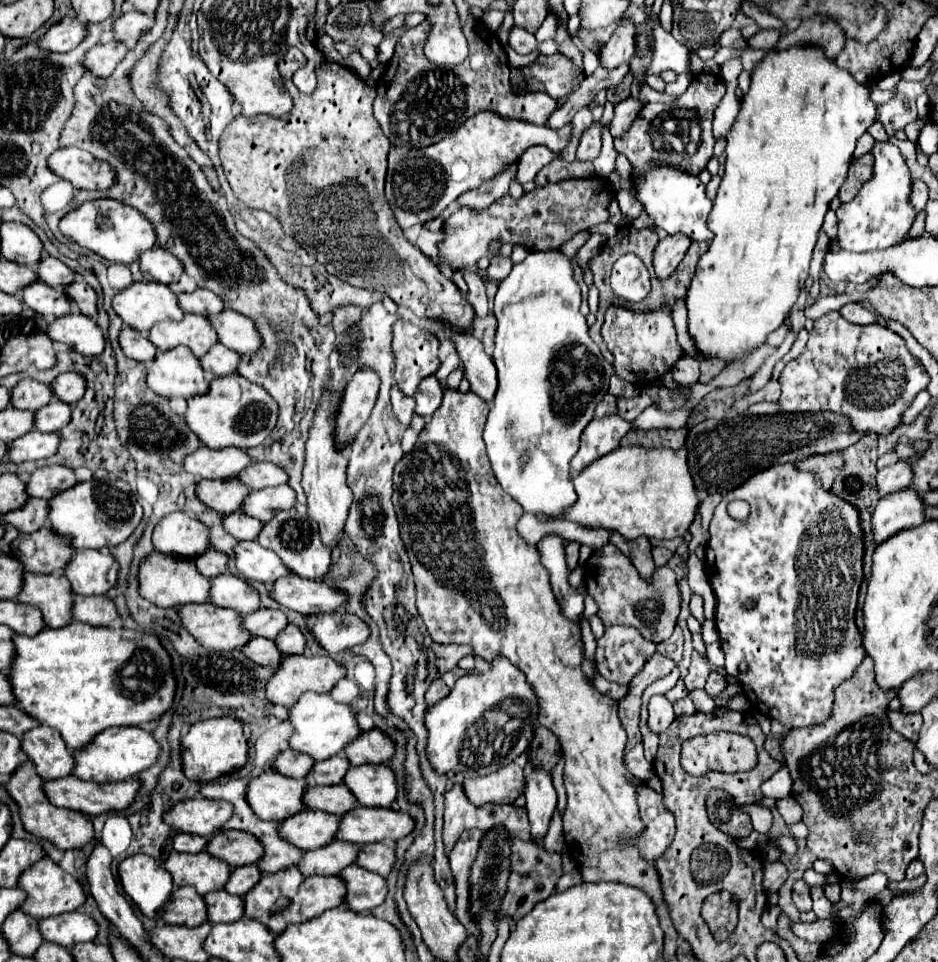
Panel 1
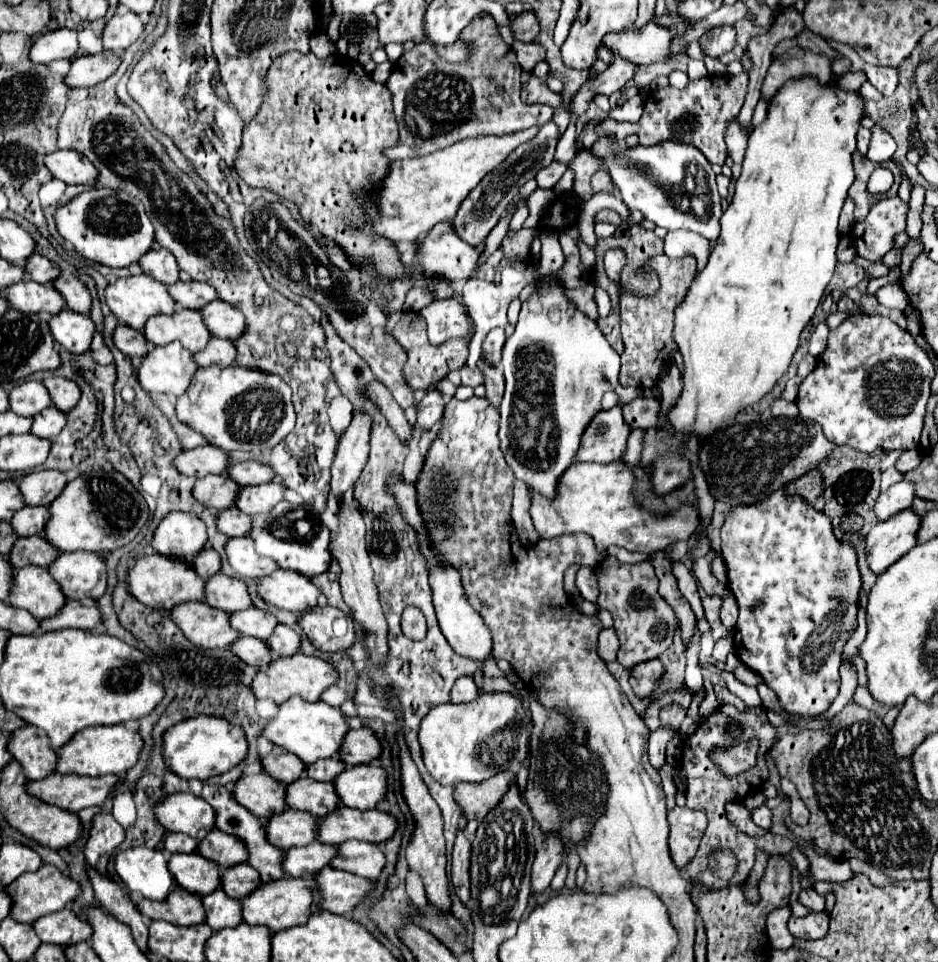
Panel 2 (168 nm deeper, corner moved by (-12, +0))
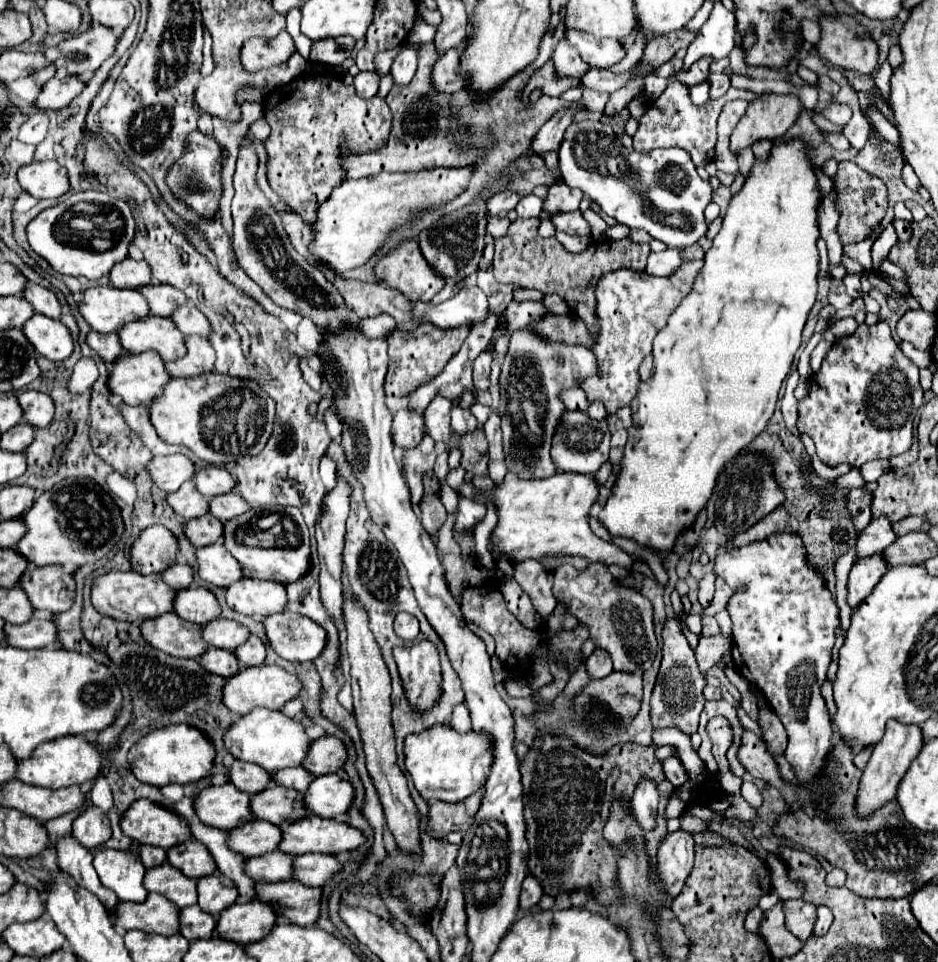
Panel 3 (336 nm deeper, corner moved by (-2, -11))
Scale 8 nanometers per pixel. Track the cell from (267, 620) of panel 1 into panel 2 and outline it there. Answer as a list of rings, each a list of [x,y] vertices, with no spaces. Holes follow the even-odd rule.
[[[248,607],[240,613],[232,613],[230,615],[230,625],[242,635],[242,637],[260,637],[260,639],[268,639],[274,631],[274,627],[278,625],[276,617],[272,613],[260,611],[256,607]]]

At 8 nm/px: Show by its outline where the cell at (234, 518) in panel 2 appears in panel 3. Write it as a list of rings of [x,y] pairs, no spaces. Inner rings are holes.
[[[206,514],[206,516],[200,516],[198,520],[188,520],[184,524],[184,532],[192,540],[192,544],[202,548],[202,546],[210,546],[210,544],[220,542],[224,528],[218,518]]]

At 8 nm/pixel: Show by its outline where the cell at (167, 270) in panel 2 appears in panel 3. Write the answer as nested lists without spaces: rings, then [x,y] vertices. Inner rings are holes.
[[[126,258],[122,264],[116,264],[110,272],[110,282],[112,286],[118,288],[142,288],[146,284],[150,284],[152,280],[152,272],[148,262],[144,260],[132,260]]]

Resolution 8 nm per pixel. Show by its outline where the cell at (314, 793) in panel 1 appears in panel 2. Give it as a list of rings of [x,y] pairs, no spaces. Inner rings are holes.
[[[298,779],[288,783],[288,807],[308,811],[316,817],[324,817],[338,807],[338,795],[332,783],[320,783],[312,779]]]

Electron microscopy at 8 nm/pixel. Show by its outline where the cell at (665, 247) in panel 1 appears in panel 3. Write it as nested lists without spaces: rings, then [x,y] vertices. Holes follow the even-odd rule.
[[[694,260],[684,264],[680,270],[676,270],[676,274],[668,278],[650,276],[646,272],[634,272],[628,268],[602,276],[596,286],[596,298],[598,298],[596,312],[602,322],[598,342],[590,340],[584,322],[574,314],[564,314],[564,316],[546,314],[536,330],[550,340],[582,344],[598,356],[600,376],[582,382],[580,388],[586,392],[590,402],[600,400],[604,402],[608,414],[614,414],[618,408],[628,406],[630,400],[636,396],[642,384],[638,368],[642,360],[652,352],[652,340],[666,326],[668,314],[676,306],[680,306],[682,298],[692,290],[694,278],[700,268],[702,268],[702,260]]]

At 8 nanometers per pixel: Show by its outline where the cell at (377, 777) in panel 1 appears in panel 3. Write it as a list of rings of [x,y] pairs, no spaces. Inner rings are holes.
[[[342,770],[336,774],[314,778],[304,796],[310,814],[322,818],[334,818],[338,814],[348,812],[348,808],[354,802],[354,788],[350,784],[348,774]]]

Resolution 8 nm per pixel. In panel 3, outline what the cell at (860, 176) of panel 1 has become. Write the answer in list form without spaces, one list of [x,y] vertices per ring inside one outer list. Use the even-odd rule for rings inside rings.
[[[838,162],[836,188],[838,188],[838,210],[842,214],[840,222],[838,222],[840,240],[842,240],[842,244],[862,242],[866,238],[866,232],[870,232],[870,228],[874,224],[880,224],[882,218],[886,216],[888,188],[880,178],[862,170],[854,162]]]

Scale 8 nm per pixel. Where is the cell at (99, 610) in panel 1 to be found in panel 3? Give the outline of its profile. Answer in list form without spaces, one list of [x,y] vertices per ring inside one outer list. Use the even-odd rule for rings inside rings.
[[[34,618],[22,626],[6,624],[6,634],[10,636],[10,646],[32,650],[32,648],[42,648],[42,646],[44,648],[52,646],[58,638],[58,628],[54,620]]]

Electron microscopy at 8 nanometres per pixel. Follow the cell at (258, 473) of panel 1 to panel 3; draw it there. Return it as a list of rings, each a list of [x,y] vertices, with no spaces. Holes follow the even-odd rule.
[[[214,466],[198,470],[196,476],[194,476],[194,482],[196,482],[196,488],[208,498],[228,494],[236,486],[234,478],[226,470],[220,470],[220,468],[214,468]]]

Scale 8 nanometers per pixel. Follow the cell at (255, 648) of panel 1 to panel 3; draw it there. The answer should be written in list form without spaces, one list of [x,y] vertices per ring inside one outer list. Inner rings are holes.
[[[208,648],[206,654],[202,654],[200,662],[208,672],[214,672],[224,678],[232,678],[240,672],[240,662],[234,652],[222,650],[222,648]]]

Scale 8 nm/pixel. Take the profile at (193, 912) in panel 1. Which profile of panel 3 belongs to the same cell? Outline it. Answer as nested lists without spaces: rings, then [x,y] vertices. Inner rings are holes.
[[[152,894],[142,904],[120,902],[118,924],[124,930],[146,930],[150,934],[172,936],[180,932],[180,908],[160,894]]]

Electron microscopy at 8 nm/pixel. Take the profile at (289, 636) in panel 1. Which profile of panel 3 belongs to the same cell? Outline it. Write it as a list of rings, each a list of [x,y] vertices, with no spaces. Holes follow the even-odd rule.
[[[252,634],[246,644],[242,644],[242,648],[236,648],[236,656],[246,666],[260,666],[266,660],[266,646],[258,636]]]

